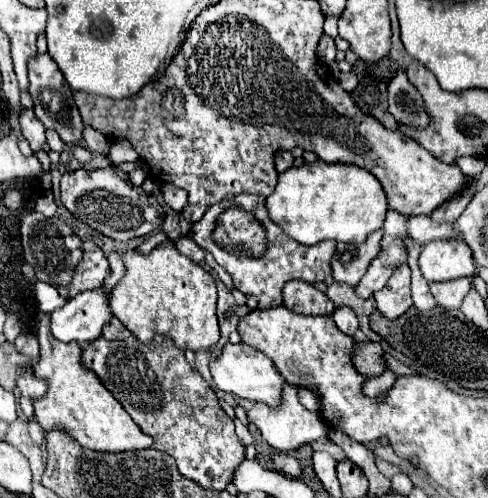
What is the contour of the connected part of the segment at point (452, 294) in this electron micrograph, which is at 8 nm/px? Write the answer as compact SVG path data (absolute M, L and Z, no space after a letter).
M448 280L430 284L430 292L436 298L436 302L448 310L460 308L468 290L470 290L470 280Z

